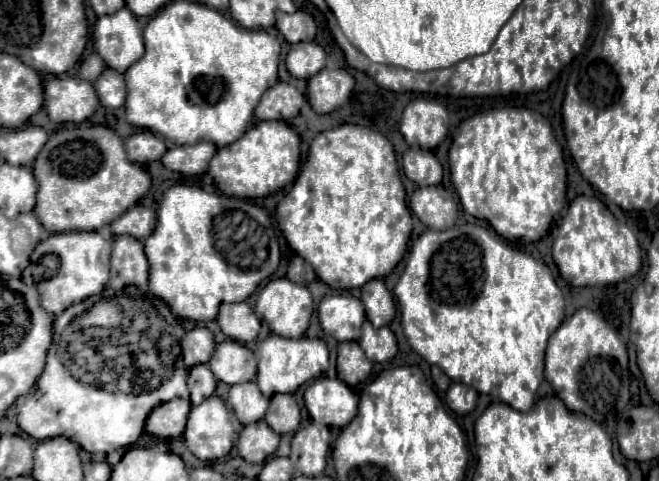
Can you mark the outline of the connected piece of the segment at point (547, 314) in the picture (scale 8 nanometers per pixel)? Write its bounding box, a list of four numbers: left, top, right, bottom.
[394,223,565,411]

